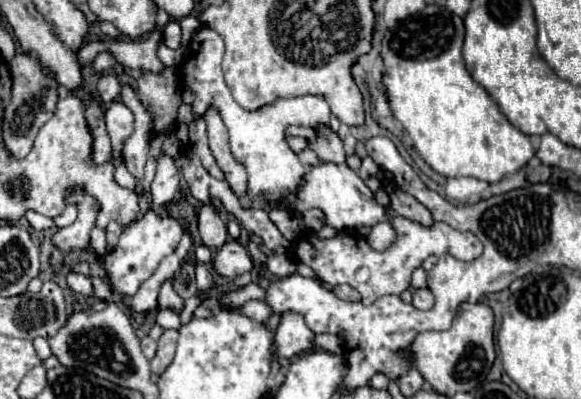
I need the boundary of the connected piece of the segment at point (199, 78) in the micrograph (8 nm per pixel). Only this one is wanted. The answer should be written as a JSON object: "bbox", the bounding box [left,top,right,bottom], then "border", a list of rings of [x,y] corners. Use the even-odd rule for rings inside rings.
{"bbox":[180,27,330,209],"border":[[[200,27],[198,33],[190,39],[190,45],[184,49],[180,73],[182,89],[188,89],[194,95],[192,111],[196,117],[204,117],[204,113],[214,107],[222,117],[228,135],[230,135],[230,151],[234,159],[246,169],[248,173],[248,193],[262,201],[270,203],[274,209],[286,209],[280,199],[294,195],[300,191],[300,185],[306,175],[306,167],[300,163],[298,155],[286,143],[286,127],[302,125],[302,127],[320,127],[330,123],[330,107],[324,97],[318,95],[302,95],[292,99],[278,99],[274,105],[266,105],[260,111],[244,111],[232,97],[228,85],[224,83],[222,75],[222,55],[224,55],[224,41],[222,37],[212,31],[210,27]]]}

